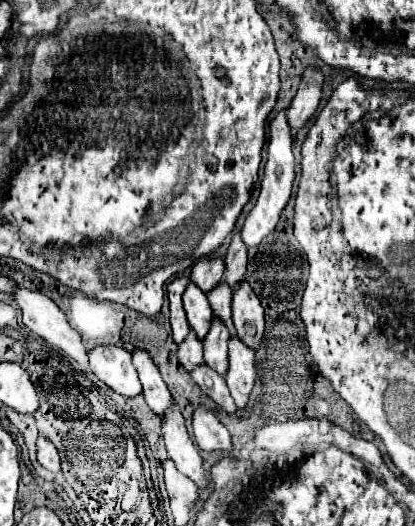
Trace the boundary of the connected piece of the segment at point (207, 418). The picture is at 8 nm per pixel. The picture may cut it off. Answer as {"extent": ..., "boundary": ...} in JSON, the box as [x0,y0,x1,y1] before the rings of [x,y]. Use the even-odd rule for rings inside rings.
{"extent":[192,404,230,450],"boundary":[[[198,404],[192,416],[192,428],[194,428],[194,436],[196,436],[196,444],[206,450],[230,450],[230,432],[228,428],[220,422],[220,418],[206,408],[204,404]]]}

